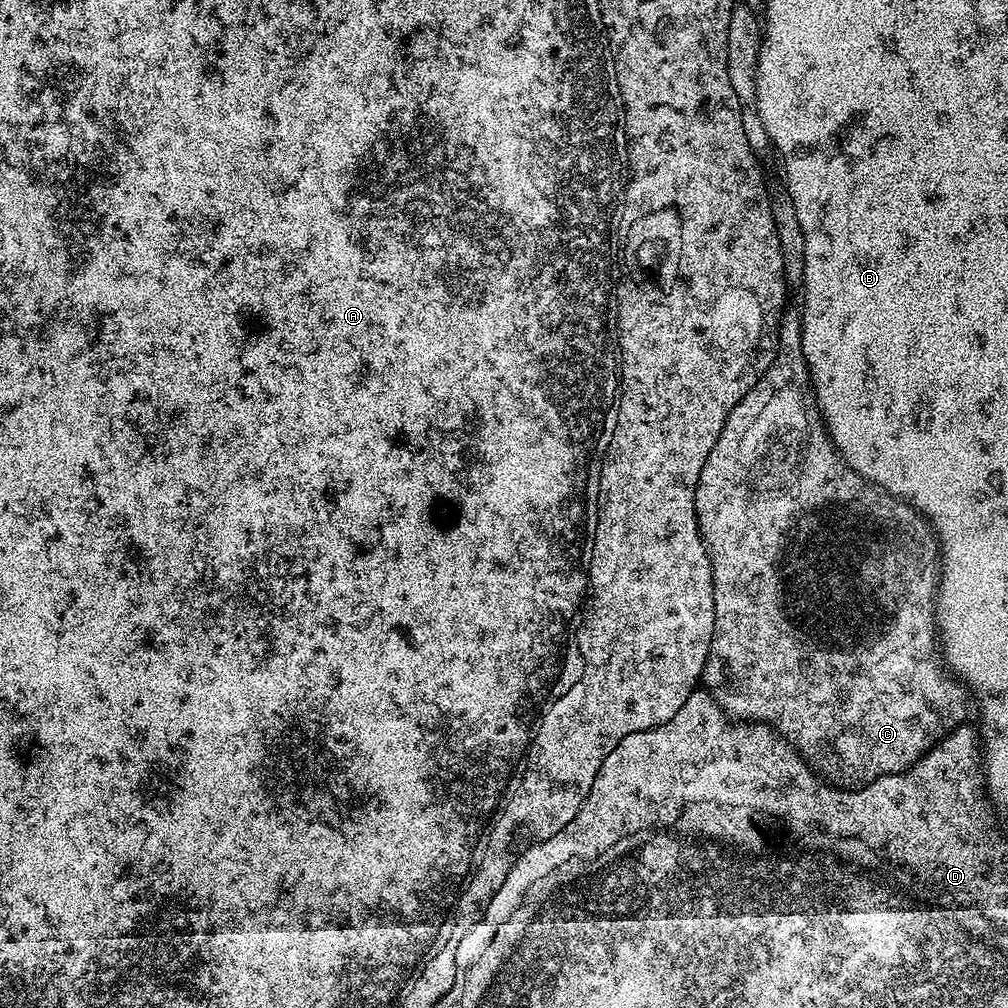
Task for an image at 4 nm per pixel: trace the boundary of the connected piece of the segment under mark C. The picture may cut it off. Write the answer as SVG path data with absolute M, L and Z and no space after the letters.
M785 307L780 318L780 351L777 352L774 362L762 374L762 378L756 383L747 394L730 410L726 418L726 426L722 426L722 434L718 434L718 442L714 444L714 450L710 450L710 458L702 466L702 474L698 478L696 487L696 521L700 527L700 535L703 536L705 544L708 545L708 557L712 563L712 577L714 578L714 638L710 646L710 654L706 658L704 675L702 677L703 687L715 698L718 706L724 709L729 716L745 722L763 722L776 729L781 736L787 738L794 745L797 752L808 761L808 767L817 776L836 786L863 786L871 780L877 780L879 776L887 776L903 772L912 767L924 753L935 748L951 732L960 727L969 719L968 700L970 693L955 676L951 675L938 651L938 629L936 626L936 589L940 586L940 545L932 525L925 520L916 509L911 508L899 496L892 496L883 492L875 484L869 484L852 469L843 456L836 450L836 443L828 433L828 427L824 424L824 418L820 414L820 407L816 404L816 393L812 391L812 376L808 372L808 363L802 350L802 334L800 333L800 322L802 312L799 307Z

